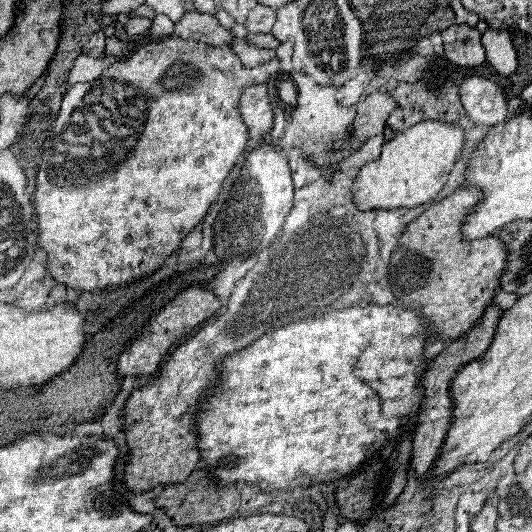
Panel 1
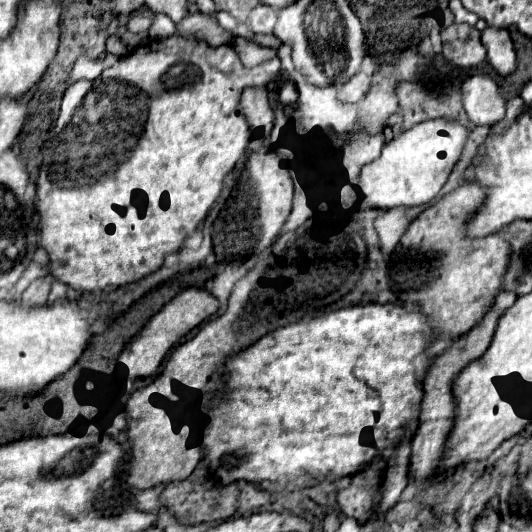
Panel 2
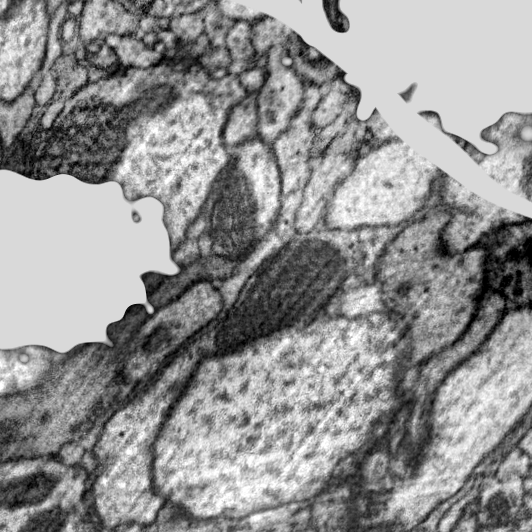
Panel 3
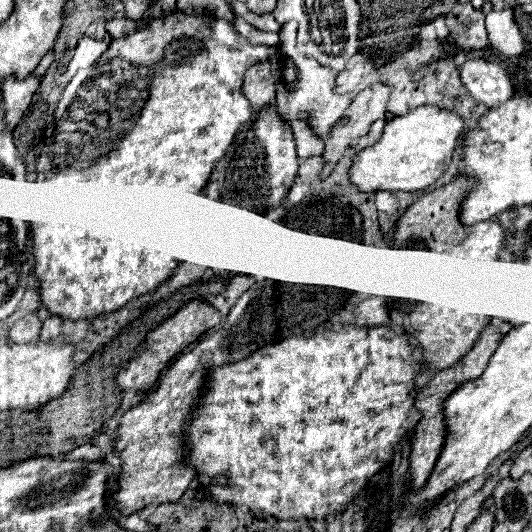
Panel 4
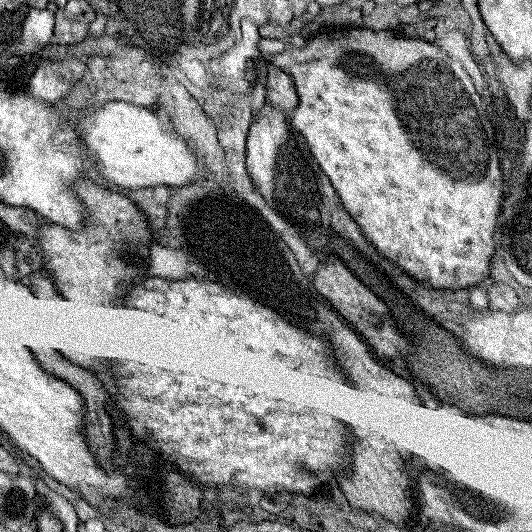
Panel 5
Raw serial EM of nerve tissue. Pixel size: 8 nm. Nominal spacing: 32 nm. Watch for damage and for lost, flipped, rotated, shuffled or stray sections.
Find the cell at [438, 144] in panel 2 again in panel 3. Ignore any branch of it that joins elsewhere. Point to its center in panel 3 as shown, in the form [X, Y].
[394, 183]

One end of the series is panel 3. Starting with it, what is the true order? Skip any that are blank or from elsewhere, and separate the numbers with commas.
3, 5, 4, 1, 2

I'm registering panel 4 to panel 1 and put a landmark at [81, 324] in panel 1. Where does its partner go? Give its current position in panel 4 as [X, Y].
[77, 351]

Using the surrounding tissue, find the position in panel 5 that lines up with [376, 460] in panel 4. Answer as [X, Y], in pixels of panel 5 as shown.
[148, 438]

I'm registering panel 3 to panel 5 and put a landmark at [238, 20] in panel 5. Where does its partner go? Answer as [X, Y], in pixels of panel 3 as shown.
[290, 49]

